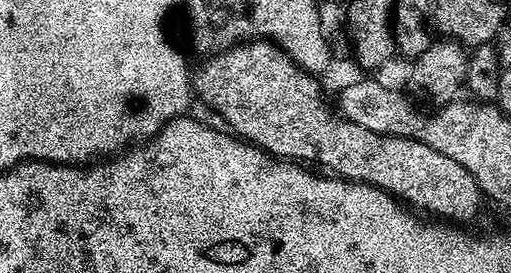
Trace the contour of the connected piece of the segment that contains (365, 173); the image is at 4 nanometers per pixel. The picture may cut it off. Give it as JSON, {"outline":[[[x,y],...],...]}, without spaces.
{"outline":[[[266,40],[241,42],[238,46],[229,46],[218,51],[193,70],[193,94],[211,110],[216,110],[230,129],[242,141],[259,146],[269,154],[284,160],[298,160],[303,164],[320,162],[332,175],[355,182],[367,182],[370,186],[381,188],[385,193],[393,195],[400,202],[427,216],[439,220],[450,220],[455,224],[471,224],[479,214],[479,198],[481,191],[477,180],[457,160],[449,160],[449,156],[437,152],[437,148],[429,148],[416,138],[398,138],[392,134],[369,132],[360,124],[348,122],[334,109],[323,106],[323,90],[319,87],[320,79],[308,74],[290,58],[280,46]]]}

